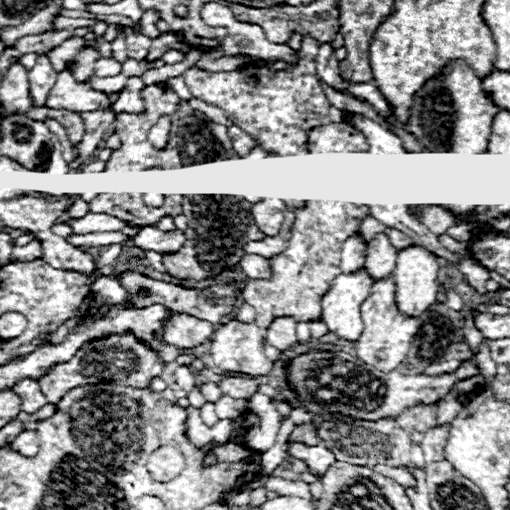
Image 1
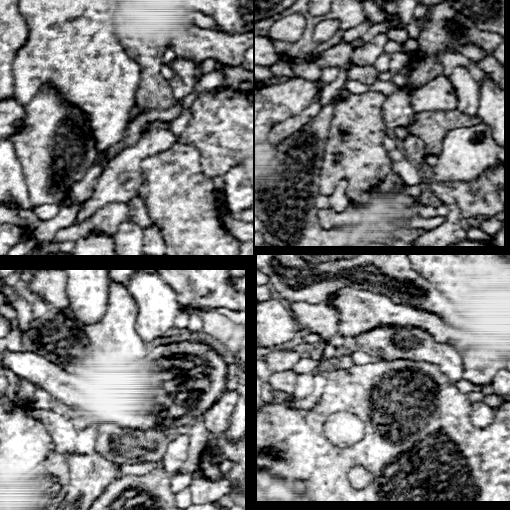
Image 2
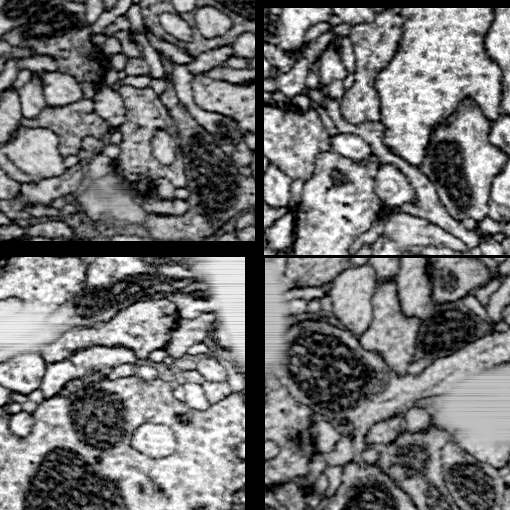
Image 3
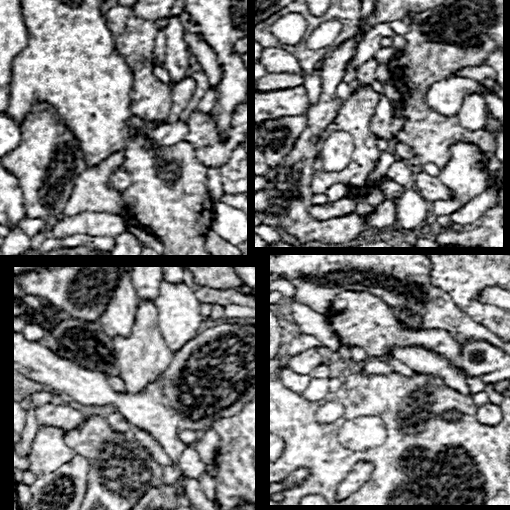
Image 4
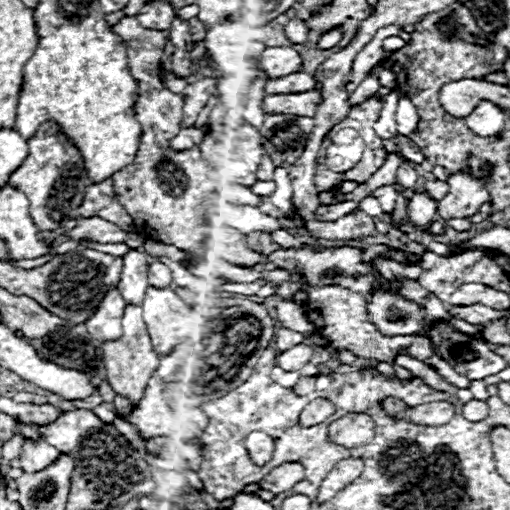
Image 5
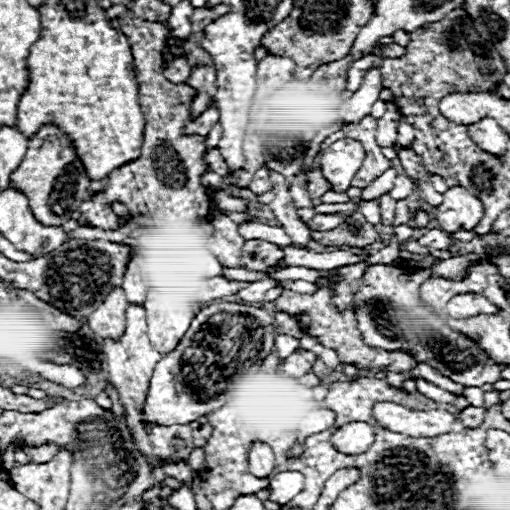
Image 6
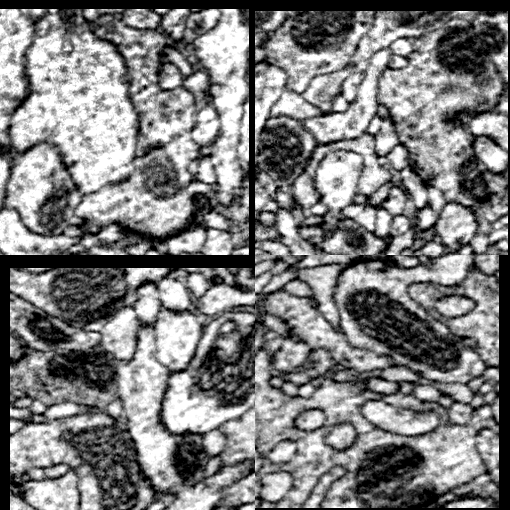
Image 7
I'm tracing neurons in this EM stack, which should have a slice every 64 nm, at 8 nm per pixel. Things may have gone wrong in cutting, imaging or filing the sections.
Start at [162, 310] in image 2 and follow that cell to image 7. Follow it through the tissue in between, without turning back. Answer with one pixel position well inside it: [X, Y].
[177, 335]

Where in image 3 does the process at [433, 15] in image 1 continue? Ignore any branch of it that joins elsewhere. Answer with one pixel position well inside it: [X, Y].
[441, 59]

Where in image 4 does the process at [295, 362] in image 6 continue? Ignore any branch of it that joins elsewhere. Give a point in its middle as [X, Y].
[304, 363]

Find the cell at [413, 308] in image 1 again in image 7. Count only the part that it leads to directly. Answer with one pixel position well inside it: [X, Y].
[119, 337]

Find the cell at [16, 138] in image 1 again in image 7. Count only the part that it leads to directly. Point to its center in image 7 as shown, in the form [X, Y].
[457, 226]

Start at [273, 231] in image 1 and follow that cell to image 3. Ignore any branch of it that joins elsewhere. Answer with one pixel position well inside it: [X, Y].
[275, 188]

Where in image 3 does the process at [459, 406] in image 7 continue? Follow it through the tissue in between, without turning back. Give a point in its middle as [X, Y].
[20, 423]

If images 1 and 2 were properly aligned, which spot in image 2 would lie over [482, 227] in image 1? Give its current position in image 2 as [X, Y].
[25, 204]

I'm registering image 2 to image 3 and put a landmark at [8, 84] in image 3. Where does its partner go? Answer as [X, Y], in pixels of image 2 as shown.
[494, 89]

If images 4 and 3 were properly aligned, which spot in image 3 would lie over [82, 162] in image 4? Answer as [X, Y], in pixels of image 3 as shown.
[428, 170]

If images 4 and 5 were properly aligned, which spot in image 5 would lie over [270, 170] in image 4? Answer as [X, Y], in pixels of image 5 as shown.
[278, 170]

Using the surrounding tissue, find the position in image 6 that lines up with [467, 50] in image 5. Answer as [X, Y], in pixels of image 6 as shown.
[466, 58]

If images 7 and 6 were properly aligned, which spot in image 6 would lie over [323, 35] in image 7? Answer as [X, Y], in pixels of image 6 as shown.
[326, 25]

